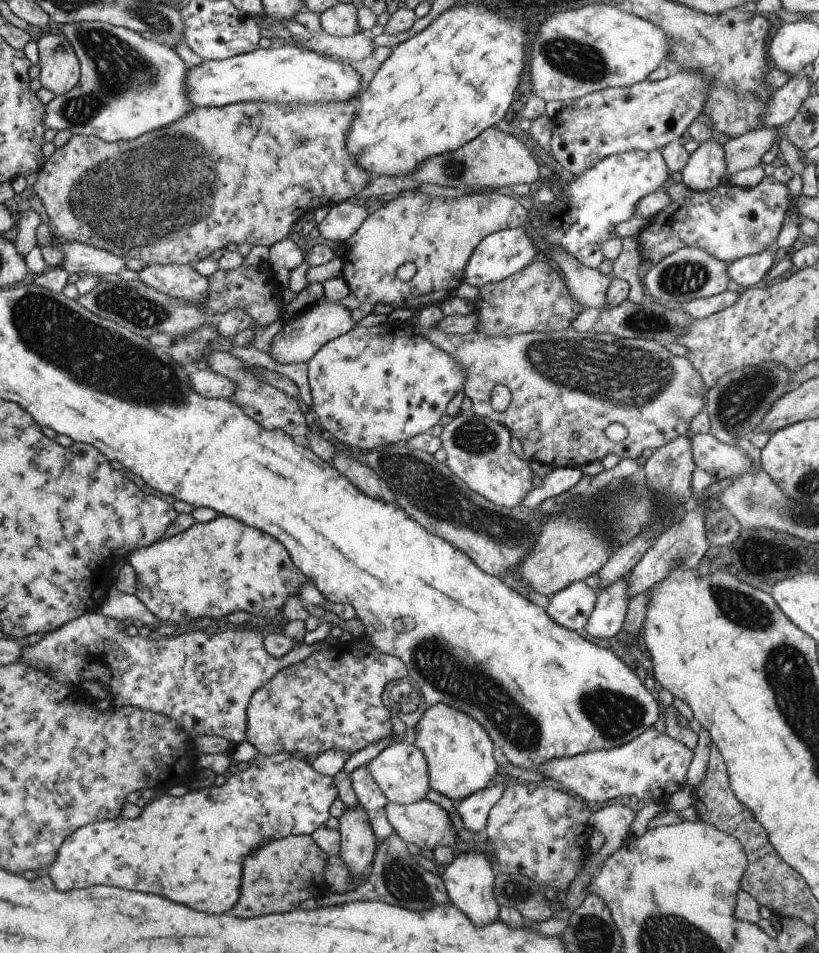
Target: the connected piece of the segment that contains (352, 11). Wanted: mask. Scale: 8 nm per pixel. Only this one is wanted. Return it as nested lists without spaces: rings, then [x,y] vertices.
[[[339,3],[331,8],[328,8],[325,12],[320,13],[320,24],[323,32],[330,35],[337,35],[340,37],[348,37],[359,32],[359,26],[357,25],[357,14],[358,8],[351,3]]]

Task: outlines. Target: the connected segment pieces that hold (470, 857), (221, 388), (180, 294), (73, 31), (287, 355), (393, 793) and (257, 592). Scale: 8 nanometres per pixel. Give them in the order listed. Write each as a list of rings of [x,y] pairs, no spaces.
[[[473,848],[465,849],[444,867],[441,878],[450,904],[463,910],[463,914],[467,914],[467,918],[471,918],[475,926],[485,926],[487,922],[497,918],[499,906],[494,895],[496,893],[495,875],[492,862],[489,860],[489,852],[486,854],[483,850]]]
[[[210,368],[200,371],[190,369],[188,381],[190,387],[203,398],[229,398],[236,391],[233,379],[214,373]]]
[[[148,263],[137,271],[137,276],[143,284],[156,291],[199,306],[208,287],[208,279],[199,276],[192,265]]]
[[[101,21],[63,23],[58,30],[77,57],[80,75],[69,92],[45,105],[46,129],[93,135],[108,143],[128,141],[170,125],[191,109],[184,89],[185,65],[171,47]]]
[[[321,299],[283,325],[282,331],[273,337],[267,354],[281,364],[307,362],[323,344],[345,334],[351,328],[353,323],[349,313],[338,302]]]
[[[393,741],[366,764],[375,784],[389,803],[408,805],[424,798],[430,790],[429,777],[423,753],[414,745]]]
[[[217,516],[215,520],[206,523],[194,522],[182,533],[155,541],[146,547],[136,547],[125,560],[136,574],[134,595],[160,620],[160,624],[187,624],[204,616],[211,619],[225,618],[227,614],[237,610],[254,614],[255,618],[280,618],[285,600],[291,594],[297,597],[299,586],[303,582],[309,582],[299,570],[293,572],[287,550],[275,538],[225,516]]]

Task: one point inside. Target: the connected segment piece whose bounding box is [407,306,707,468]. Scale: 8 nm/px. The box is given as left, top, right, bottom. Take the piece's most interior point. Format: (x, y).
(561, 382)

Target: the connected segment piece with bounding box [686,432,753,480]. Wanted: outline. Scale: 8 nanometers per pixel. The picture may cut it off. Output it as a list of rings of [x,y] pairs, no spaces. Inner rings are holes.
[[[709,433],[686,436],[690,444],[693,462],[701,470],[708,472],[713,480],[732,477],[749,472],[753,465],[747,454],[735,447],[720,443]]]

